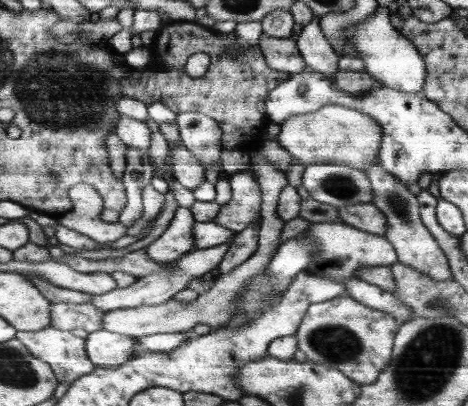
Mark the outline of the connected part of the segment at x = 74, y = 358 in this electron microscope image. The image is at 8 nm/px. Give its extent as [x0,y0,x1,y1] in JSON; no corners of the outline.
[18,330,99,385]

